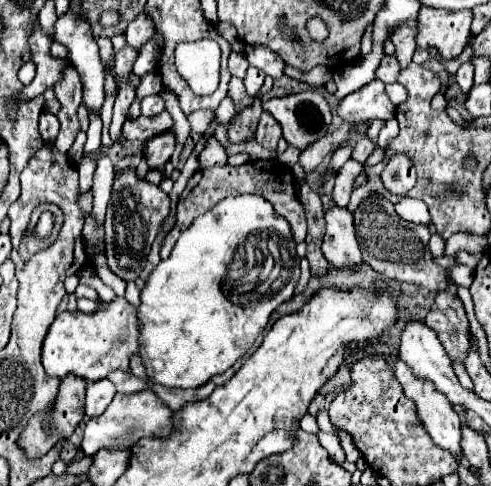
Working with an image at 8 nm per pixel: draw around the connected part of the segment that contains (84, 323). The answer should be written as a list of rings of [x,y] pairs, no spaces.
[[[116,296],[112,302],[100,304],[92,314],[86,314],[82,310],[58,314],[44,340],[44,370],[50,376],[64,378],[66,374],[76,374],[92,382],[102,380],[116,370],[128,372],[132,354],[140,352],[140,320],[136,312],[136,306],[132,306],[126,298]]]

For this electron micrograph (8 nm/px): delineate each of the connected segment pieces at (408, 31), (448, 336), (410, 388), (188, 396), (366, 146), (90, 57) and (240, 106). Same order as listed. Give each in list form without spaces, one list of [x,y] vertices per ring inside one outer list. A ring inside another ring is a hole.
[[[408,20],[400,28],[396,28],[396,32],[392,34],[392,44],[400,66],[406,68],[412,62],[412,54],[416,50],[416,20]]]
[[[452,288],[438,292],[436,302],[426,316],[426,326],[438,334],[450,360],[464,362],[464,356],[468,356],[468,348],[472,348],[472,340],[470,322],[460,304],[460,300],[452,298]]]
[[[396,360],[396,372],[394,372],[394,374],[396,374],[398,382],[400,382],[402,388],[404,388],[404,394],[406,394],[410,400],[414,400],[416,410],[418,410],[418,418],[420,418],[420,422],[426,426],[426,430],[428,430],[428,434],[432,436],[434,444],[438,444],[440,448],[448,450],[454,458],[462,460],[464,454],[460,452],[460,418],[458,418],[456,412],[452,410],[452,404],[446,400],[446,396],[440,394],[440,392],[432,386],[432,382],[418,380],[416,376],[412,376],[412,372],[408,370],[408,366],[406,366],[402,360]]]
[[[208,380],[200,388],[190,388],[190,390],[184,390],[184,388],[164,388],[160,384],[148,384],[148,388],[152,388],[160,396],[160,400],[164,400],[164,404],[168,404],[168,408],[178,410],[184,402],[194,402],[194,400],[202,400],[202,398],[210,396],[212,390],[216,388],[216,384],[212,380]]]
[[[362,138],[362,140],[356,144],[356,148],[354,148],[354,152],[352,152],[352,158],[360,160],[360,162],[366,162],[366,158],[368,158],[374,150],[376,150],[374,140],[370,140],[370,138]]]
[[[68,10],[62,18],[58,18],[54,30],[56,40],[68,46],[68,58],[80,74],[86,108],[100,110],[104,102],[104,66],[100,62],[96,40],[90,32],[90,24],[84,22],[80,14]]]
[[[232,76],[229,82],[227,95],[232,98],[236,110],[239,112],[245,110],[254,101],[254,97],[249,97],[246,94],[243,80],[235,76]]]

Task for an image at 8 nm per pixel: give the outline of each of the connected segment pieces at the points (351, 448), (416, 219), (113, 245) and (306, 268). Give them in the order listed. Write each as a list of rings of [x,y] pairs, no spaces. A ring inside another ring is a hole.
[[[337,429],[336,436],[342,440],[342,448],[345,453],[345,459],[349,462],[355,463],[358,458],[361,457],[361,453],[356,448],[352,437],[350,435],[345,434],[342,430]]]
[[[402,198],[398,204],[396,204],[396,212],[406,218],[408,222],[414,222],[414,224],[428,224],[430,222],[430,216],[428,216],[428,208],[422,200],[414,200],[414,198]]]
[[[134,166],[118,170],[104,222],[104,244],[106,244],[104,252],[108,266],[116,276],[120,276],[126,282],[138,278],[150,254],[150,246],[156,238],[156,232],[164,222],[164,218],[168,216],[168,212],[170,212],[170,198],[160,186],[150,184],[146,178],[138,178]]]
[[[303,257],[300,259],[300,269],[301,269],[301,275],[298,280],[298,284],[296,285],[296,288],[294,290],[294,294],[304,292],[309,282],[309,278],[311,276],[310,275],[310,265],[306,257]]]

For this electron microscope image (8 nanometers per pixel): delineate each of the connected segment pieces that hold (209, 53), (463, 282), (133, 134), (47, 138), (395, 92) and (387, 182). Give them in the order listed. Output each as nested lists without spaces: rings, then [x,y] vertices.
[[[214,40],[182,42],[176,46],[176,68],[198,96],[212,94],[220,84],[220,46]]]
[[[452,266],[452,268],[447,269],[450,278],[460,284],[460,286],[470,286],[472,284],[472,270],[466,268],[466,266]]]
[[[164,110],[162,114],[158,116],[152,116],[152,118],[146,118],[146,116],[138,116],[134,120],[126,120],[124,126],[122,126],[122,136],[128,140],[128,142],[146,142],[150,140],[152,136],[156,134],[162,134],[166,130],[170,130],[174,126],[170,114]]]
[[[44,112],[40,116],[40,136],[42,136],[42,140],[46,144],[54,144],[56,134],[58,134],[58,128],[60,128],[60,122],[58,122],[58,118],[54,114]]]
[[[398,82],[387,84],[386,93],[395,106],[404,103],[408,98],[407,90]]]
[[[398,154],[386,164],[382,182],[392,194],[404,194],[416,184],[416,172],[406,154]]]

